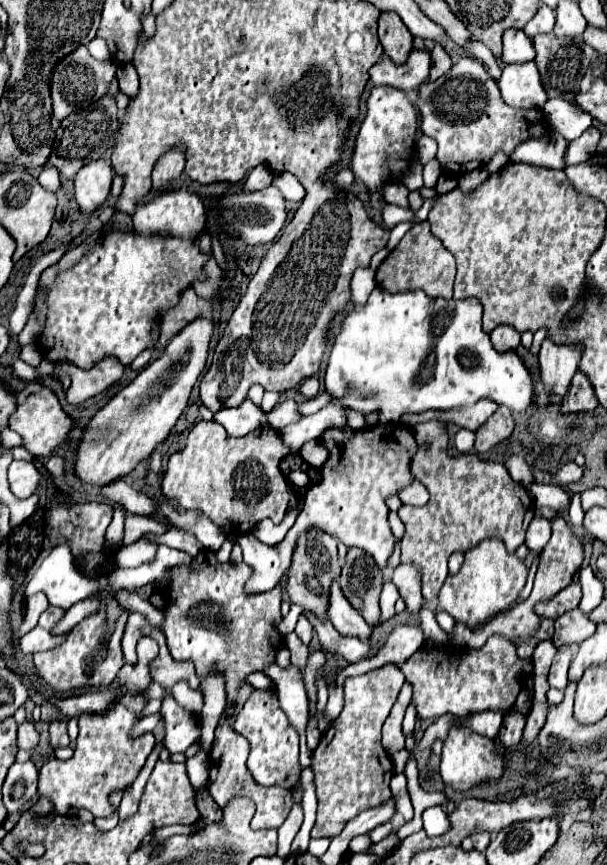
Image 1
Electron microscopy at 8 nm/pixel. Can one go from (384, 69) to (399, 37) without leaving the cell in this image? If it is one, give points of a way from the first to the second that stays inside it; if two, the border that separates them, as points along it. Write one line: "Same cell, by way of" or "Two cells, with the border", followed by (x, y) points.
Two cells, with the border (384, 54), (390, 57), (390, 59), (394, 63), (396, 63), (396, 65), (403, 65), (407, 61), (407, 58), (410, 56), (410, 53), (415, 49)

